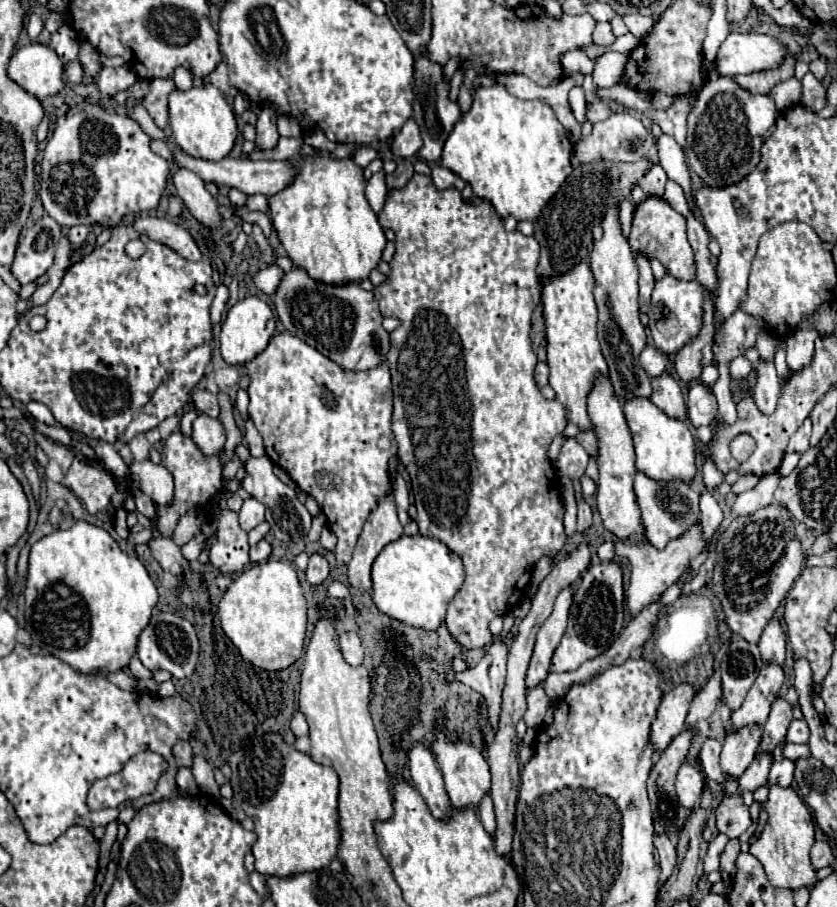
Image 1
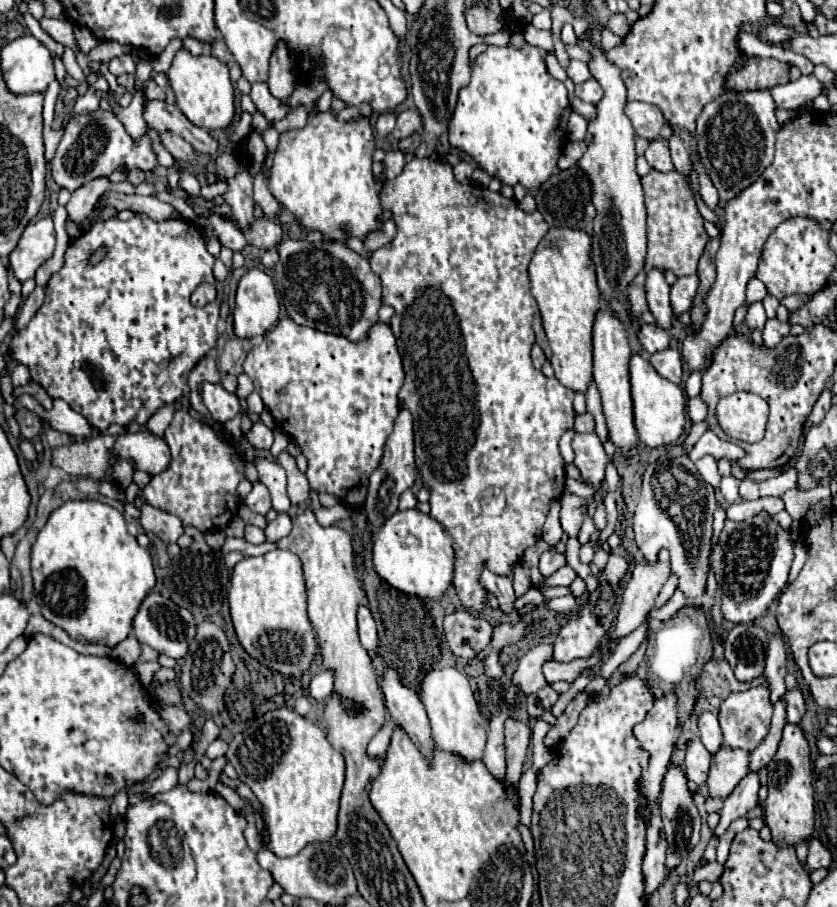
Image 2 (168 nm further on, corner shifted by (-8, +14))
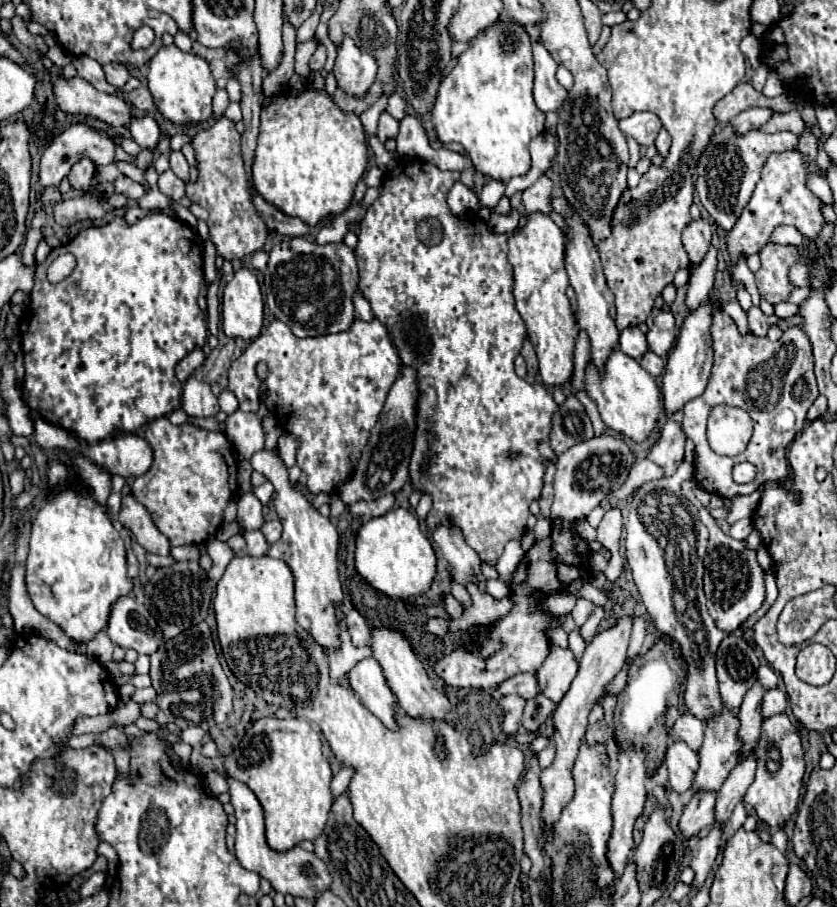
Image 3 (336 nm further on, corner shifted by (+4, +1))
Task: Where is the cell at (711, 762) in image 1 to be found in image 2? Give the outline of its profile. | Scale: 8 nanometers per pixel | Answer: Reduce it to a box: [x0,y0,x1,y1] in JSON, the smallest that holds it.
[699,712,723,754]

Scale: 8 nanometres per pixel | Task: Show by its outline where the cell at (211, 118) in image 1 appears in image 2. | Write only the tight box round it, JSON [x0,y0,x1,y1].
[167,48,235,130]

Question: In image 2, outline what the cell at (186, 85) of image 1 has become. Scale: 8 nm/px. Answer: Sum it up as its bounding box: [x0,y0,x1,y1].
[183,36,207,56]

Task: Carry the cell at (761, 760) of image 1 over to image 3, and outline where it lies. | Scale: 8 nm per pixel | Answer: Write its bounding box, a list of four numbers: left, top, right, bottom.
[691,825,723,889]

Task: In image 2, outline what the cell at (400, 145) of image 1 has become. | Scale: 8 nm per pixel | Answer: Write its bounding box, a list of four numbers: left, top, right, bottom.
[393,110,423,140]

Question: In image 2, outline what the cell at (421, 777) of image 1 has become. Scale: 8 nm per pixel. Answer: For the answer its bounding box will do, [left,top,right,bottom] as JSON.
[381,668,435,756]

